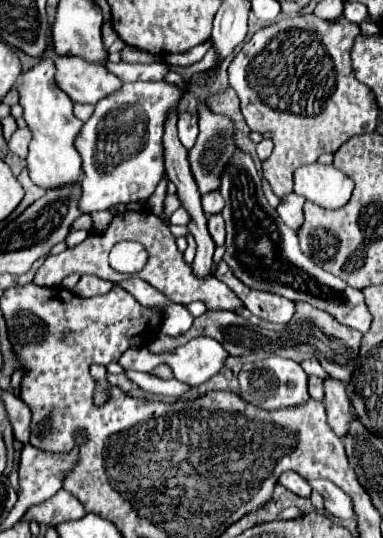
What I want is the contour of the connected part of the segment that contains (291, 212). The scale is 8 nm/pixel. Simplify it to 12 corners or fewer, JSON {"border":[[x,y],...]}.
{"border":[[291,192],[281,198],[277,212],[295,230],[303,222],[303,202]]}

